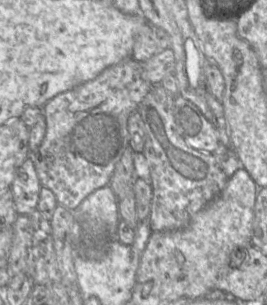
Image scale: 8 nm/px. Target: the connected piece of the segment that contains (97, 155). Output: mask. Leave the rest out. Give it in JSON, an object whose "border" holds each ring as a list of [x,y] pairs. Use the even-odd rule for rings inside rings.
{"border":[[[132,58],[106,68],[96,78],[58,94],[42,107],[46,132],[38,149],[31,152],[40,184],[53,192],[57,203],[73,211],[91,193],[109,185],[115,166],[129,147],[128,118],[152,85],[142,78],[142,64]]]}

